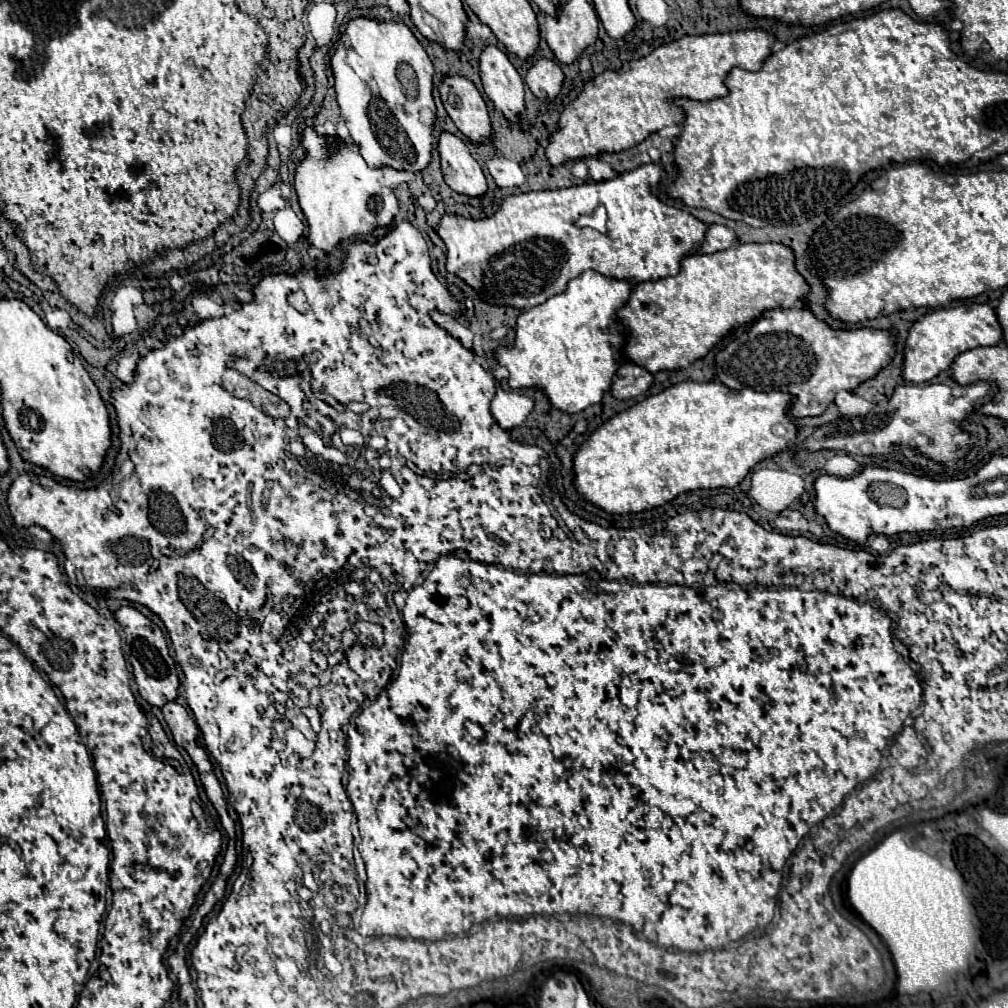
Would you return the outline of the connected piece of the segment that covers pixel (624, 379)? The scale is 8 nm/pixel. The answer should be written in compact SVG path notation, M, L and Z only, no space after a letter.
M626 362L620 366L620 370L614 376L612 396L618 400L636 398L652 386L652 380L654 380L654 374L650 374L646 368L634 362Z

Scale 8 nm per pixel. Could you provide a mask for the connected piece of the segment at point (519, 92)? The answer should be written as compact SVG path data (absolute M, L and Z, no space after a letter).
M486 46L480 56L480 78L484 94L510 122L524 114L524 82L508 56L496 46Z

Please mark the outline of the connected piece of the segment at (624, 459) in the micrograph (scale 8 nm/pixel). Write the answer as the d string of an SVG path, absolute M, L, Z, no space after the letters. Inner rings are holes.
M718 380L674 384L596 428L574 456L576 490L586 502L604 508L608 514L626 514L662 506L688 490L738 486L758 462L784 452L788 442L796 438L798 426L788 414L792 402L794 398L784 392L732 390Z

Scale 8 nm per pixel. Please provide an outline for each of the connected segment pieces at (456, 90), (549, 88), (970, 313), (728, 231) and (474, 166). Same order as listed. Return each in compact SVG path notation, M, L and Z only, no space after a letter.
M446 76L440 84L440 96L452 122L472 144L490 142L492 124L486 102L468 78Z
M538 58L526 74L526 84L536 98L542 102L554 102L564 82L564 72L552 60Z
M958 304L940 310L932 310L922 316L912 328L906 342L906 358L902 376L906 382L928 382L940 372L948 370L954 358L966 350L978 346L996 346L1002 342L1002 326L990 304Z
M710 226L706 232L706 242L698 248L698 254L712 254L718 250L726 250L730 246L738 244L738 236L732 228L726 226Z
M440 134L438 152L442 160L442 174L446 184L464 196L482 198L488 192L488 184L480 164L472 158L466 144L454 134Z

